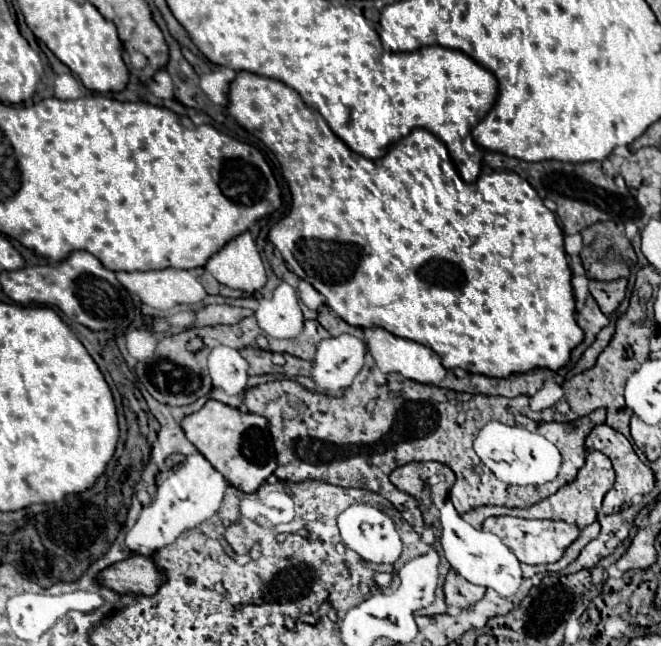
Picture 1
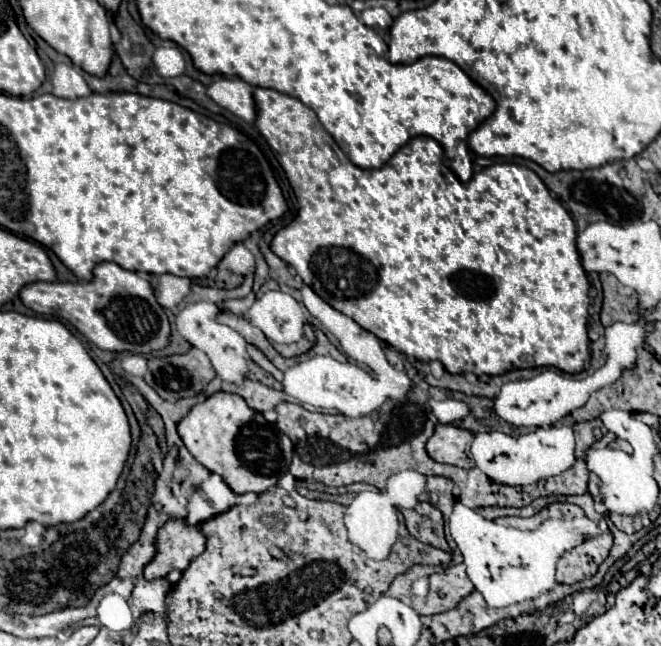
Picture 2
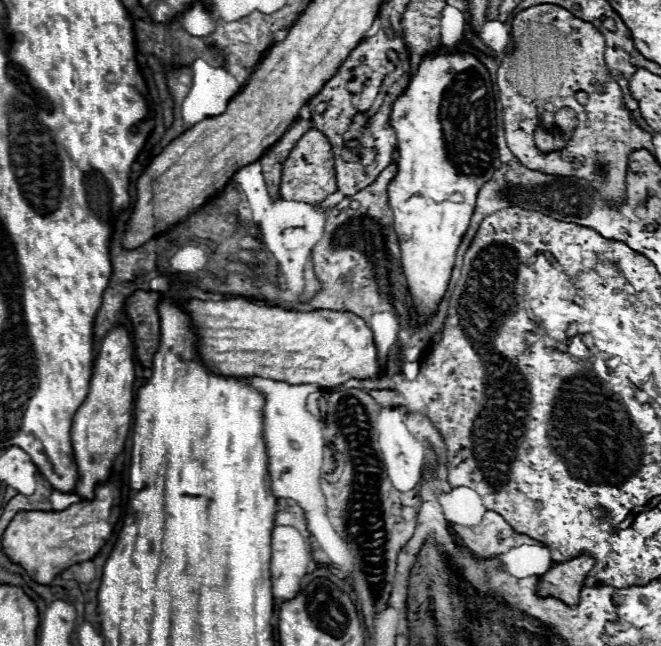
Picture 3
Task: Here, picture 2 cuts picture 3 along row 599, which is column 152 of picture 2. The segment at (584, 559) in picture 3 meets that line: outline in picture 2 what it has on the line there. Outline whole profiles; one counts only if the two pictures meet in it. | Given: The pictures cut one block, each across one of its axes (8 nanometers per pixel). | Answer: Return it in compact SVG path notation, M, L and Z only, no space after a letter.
M168 520L156 536L156 554L144 568L144 578L164 578L170 570L186 570L190 560L202 554L206 544L198 526L188 526L184 520Z

